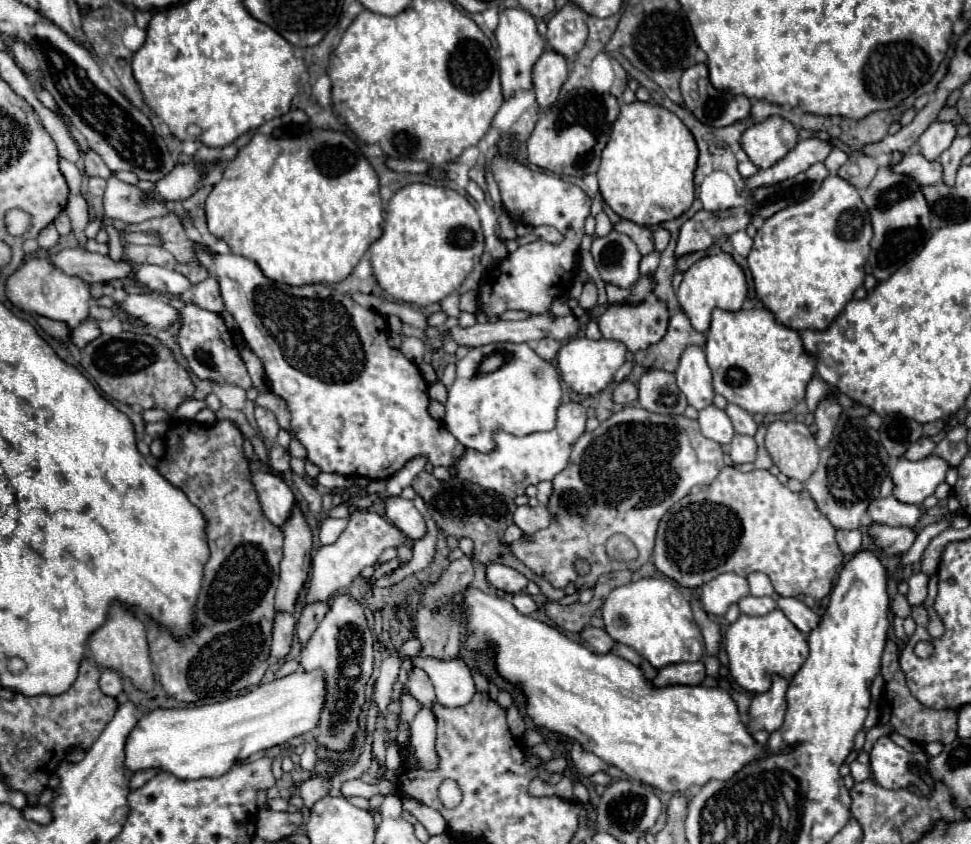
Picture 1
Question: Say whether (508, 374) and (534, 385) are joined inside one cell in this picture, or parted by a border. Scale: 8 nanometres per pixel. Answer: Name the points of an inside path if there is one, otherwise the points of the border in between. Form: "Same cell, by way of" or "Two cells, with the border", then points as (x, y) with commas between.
Same cell, by way of (521, 376)

